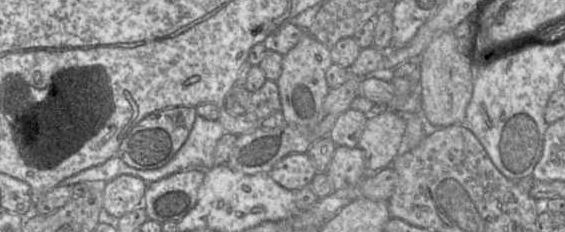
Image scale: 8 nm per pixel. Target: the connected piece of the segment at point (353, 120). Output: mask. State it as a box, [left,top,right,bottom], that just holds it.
[329,108,368,147]

